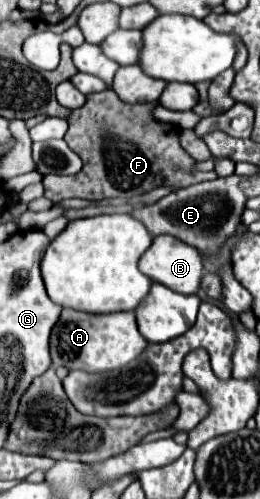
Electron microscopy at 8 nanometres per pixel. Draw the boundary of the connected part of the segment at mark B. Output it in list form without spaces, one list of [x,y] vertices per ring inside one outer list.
[[[159,235],[153,239],[153,247],[147,249],[139,261],[139,269],[141,273],[145,273],[151,281],[155,283],[161,283],[177,293],[183,293],[183,295],[193,295],[199,291],[201,287],[201,279],[203,279],[203,259],[201,259],[201,253],[179,241],[177,237],[173,235]]]

